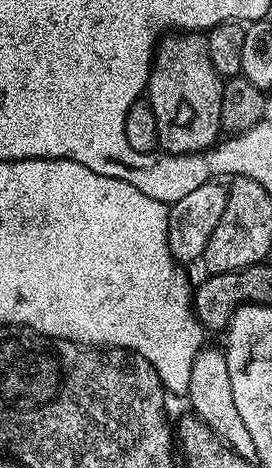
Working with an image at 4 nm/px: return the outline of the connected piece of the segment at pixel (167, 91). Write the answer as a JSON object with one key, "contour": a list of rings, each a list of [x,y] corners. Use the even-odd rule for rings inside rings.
{"contour":[[[167,33],[158,40],[154,53],[154,64],[150,67],[150,80],[144,92],[152,113],[156,113],[158,147],[168,155],[187,155],[206,151],[219,142],[223,134],[220,121],[220,101],[222,100],[222,76],[216,73],[208,57],[208,45],[198,33]]]}

